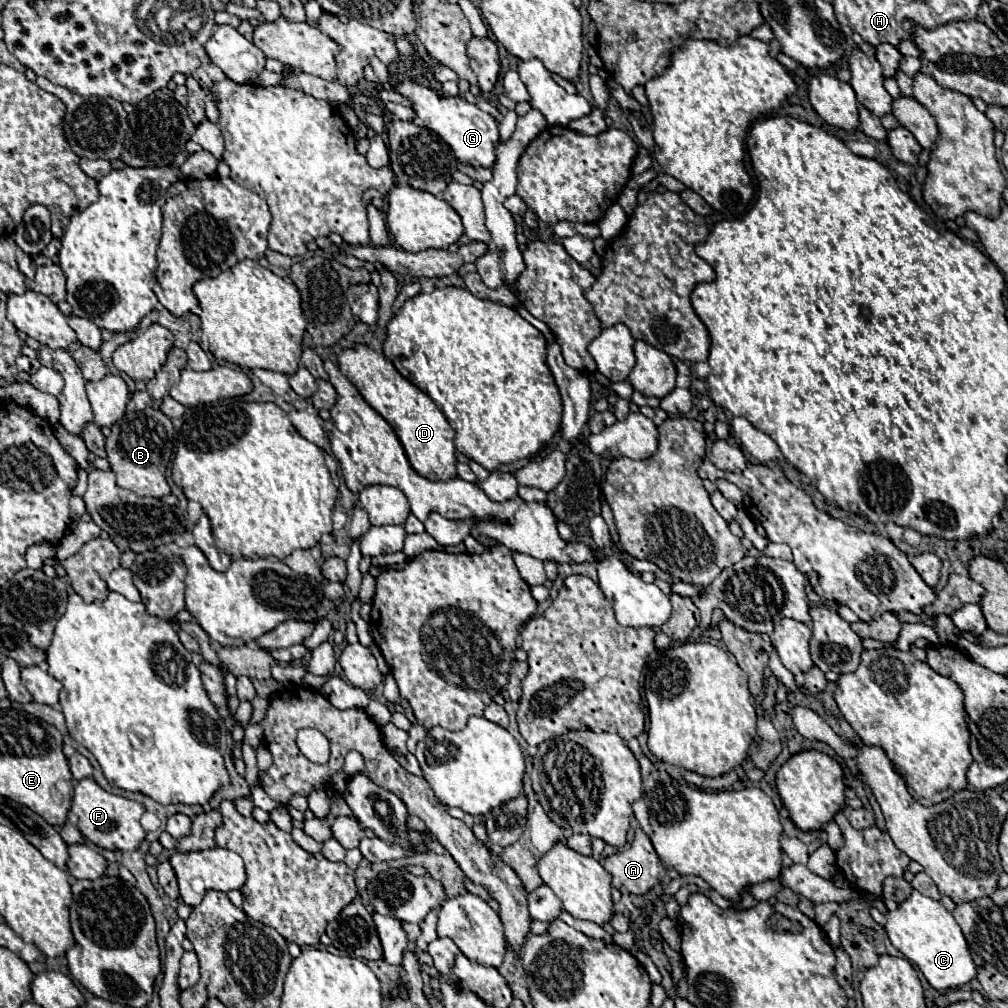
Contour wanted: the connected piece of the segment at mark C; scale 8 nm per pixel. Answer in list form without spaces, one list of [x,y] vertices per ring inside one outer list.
[[[912,890],[912,894],[904,902],[900,902],[894,912],[886,914],[884,928],[892,946],[902,952],[910,964],[920,968],[932,988],[960,988],[976,978],[976,966],[972,962],[966,938],[954,916],[940,902]]]

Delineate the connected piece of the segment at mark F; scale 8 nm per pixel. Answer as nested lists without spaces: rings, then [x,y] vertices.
[[[92,778],[80,780],[74,786],[72,814],[78,816],[80,832],[100,848],[122,850],[122,852],[136,850],[140,846],[140,842],[146,838],[146,832],[140,824],[140,818],[144,812],[146,812],[146,808],[140,802],[128,800],[122,796],[114,796],[114,794],[102,790]]]

